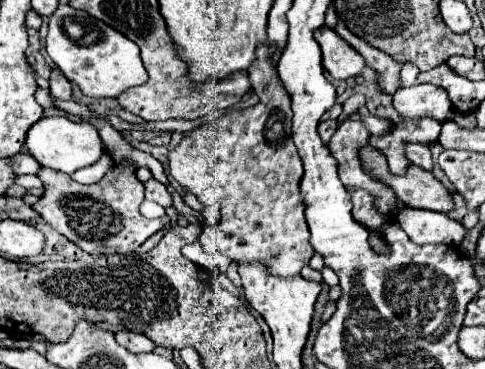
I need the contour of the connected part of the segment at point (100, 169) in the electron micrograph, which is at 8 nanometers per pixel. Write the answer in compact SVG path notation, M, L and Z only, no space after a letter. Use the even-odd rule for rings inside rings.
M103 154L94 165L82 168L71 175L71 178L81 184L94 184L100 181L113 164L109 154Z

